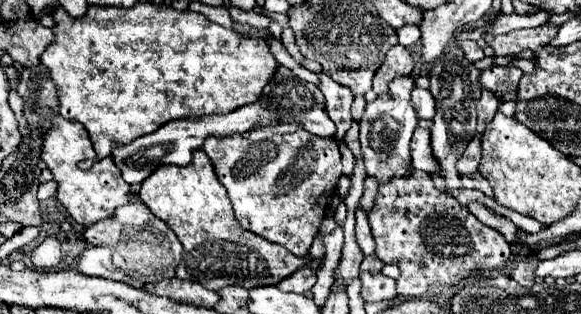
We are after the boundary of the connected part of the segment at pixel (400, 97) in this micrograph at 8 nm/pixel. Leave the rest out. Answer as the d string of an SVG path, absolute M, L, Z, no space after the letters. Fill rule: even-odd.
M397 78L391 82L389 90L381 96L377 96L375 102L367 104L363 120L361 120L361 152L365 158L365 170L369 176L375 176L381 182L387 182L387 178L393 176L405 176L407 168L411 166L409 156L409 140L413 130L417 128L417 112L411 104L411 90L413 90L413 78ZM375 120L383 120L385 124L375 124Z

